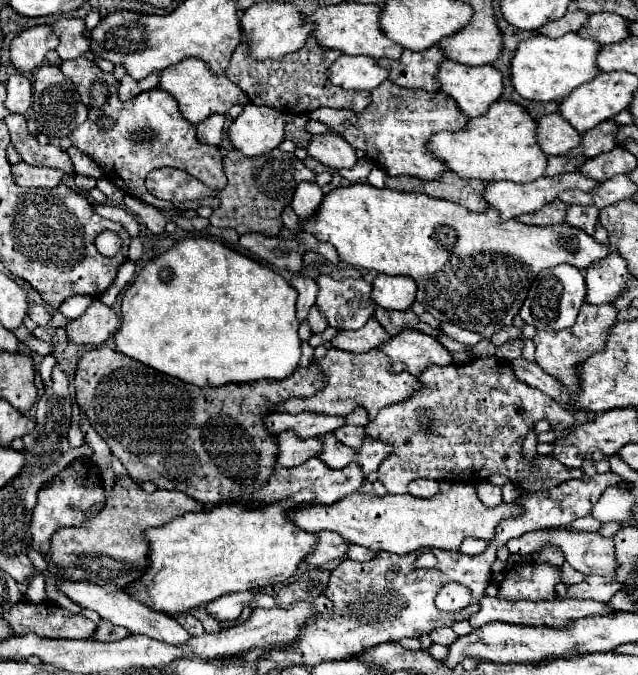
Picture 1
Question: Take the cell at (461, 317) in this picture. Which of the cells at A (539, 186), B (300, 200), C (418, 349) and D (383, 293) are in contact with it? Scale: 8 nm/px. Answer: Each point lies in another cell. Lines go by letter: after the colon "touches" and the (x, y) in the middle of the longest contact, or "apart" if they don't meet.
A: touches (499, 214)
B: touches (316, 211)
C: apart
D: touches (406, 276)

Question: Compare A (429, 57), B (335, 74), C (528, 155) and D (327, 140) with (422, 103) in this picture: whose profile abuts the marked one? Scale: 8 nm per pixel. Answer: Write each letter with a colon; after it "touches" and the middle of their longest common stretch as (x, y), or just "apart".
A: touches (411, 88)
B: touches (378, 85)
C: touches (439, 132)
D: touches (344, 138)

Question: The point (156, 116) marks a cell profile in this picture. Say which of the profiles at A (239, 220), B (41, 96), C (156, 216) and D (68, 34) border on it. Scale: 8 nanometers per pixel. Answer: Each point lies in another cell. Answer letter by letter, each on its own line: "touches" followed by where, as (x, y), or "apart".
A: touches (225, 175)
B: touches (79, 95)
C: touches (151, 204)
D: touches (72, 58)

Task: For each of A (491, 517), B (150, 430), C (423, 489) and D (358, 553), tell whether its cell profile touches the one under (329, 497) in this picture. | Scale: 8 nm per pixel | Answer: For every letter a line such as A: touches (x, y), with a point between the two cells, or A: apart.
A: touches (337, 500)
B: touches (268, 479)
C: apart
D: apart

